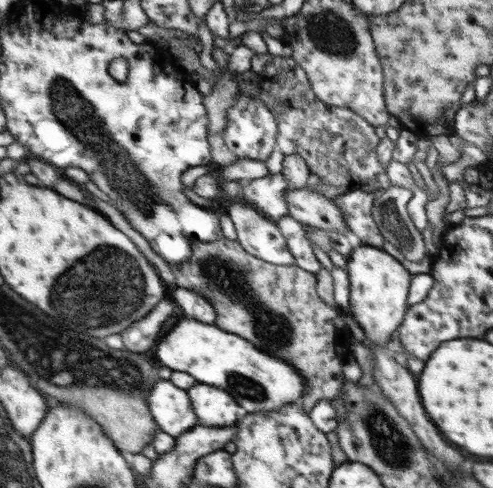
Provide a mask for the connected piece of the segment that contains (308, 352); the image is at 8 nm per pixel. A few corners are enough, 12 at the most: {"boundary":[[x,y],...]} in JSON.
{"boundary":[[195,243],[170,265],[215,325],[305,378],[303,410],[345,381],[316,275]]}

